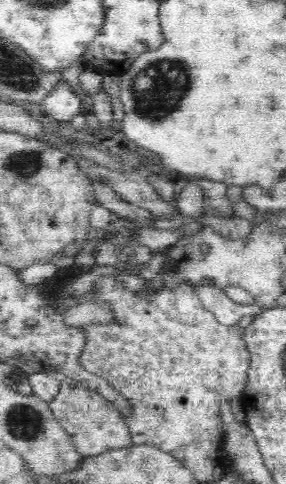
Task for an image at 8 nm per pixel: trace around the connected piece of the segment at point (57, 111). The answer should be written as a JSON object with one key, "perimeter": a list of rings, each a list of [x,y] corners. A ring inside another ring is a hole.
{"perimeter":[[[66,81],[56,85],[54,90],[42,100],[42,104],[45,114],[58,121],[71,121],[72,118],[83,113],[82,100]]]}

